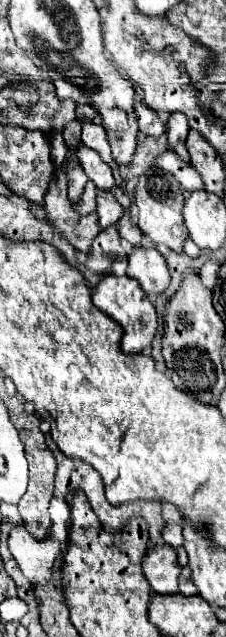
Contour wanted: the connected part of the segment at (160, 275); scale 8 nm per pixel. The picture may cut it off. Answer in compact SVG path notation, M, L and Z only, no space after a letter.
M133 247L129 255L127 275L137 279L141 289L149 295L159 295L169 287L169 269L155 247Z

